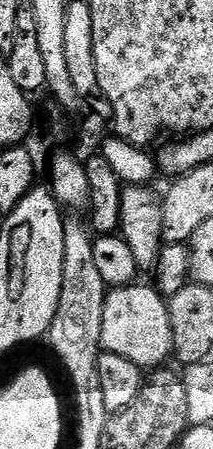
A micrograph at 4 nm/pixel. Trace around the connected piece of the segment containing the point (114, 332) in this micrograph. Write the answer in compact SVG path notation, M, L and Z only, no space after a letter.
M154 286L116 287L108 290L105 301L105 317L101 325L102 350L108 355L125 357L133 365L144 369L159 369L168 358L172 358L173 325L169 321L167 300L159 294Z

